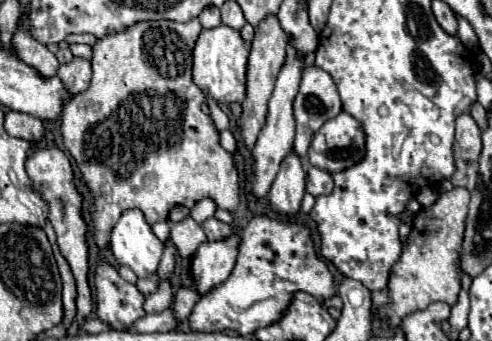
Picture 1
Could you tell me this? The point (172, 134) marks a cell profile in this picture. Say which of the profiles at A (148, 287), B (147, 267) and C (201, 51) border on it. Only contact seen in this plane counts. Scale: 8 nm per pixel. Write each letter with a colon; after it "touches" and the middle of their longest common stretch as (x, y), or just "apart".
A: touches (139, 291)
B: touches (120, 215)
C: touches (191, 66)

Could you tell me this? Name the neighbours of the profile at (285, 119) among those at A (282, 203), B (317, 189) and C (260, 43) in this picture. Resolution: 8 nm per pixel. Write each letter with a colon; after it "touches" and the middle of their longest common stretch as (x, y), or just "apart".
A: touches (278, 170)
B: apart
C: touches (270, 95)

